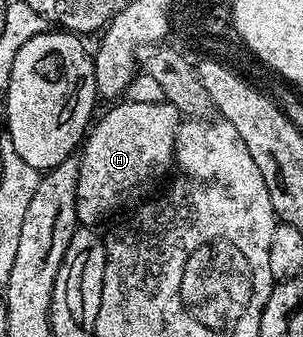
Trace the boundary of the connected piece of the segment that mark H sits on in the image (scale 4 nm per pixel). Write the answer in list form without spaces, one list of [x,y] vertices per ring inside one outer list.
[[[124,99],[119,103],[123,104],[94,121],[78,153],[75,219],[83,226],[99,226],[110,212],[142,201],[148,195],[146,192],[173,168],[175,135],[181,123],[177,109],[166,102]]]

